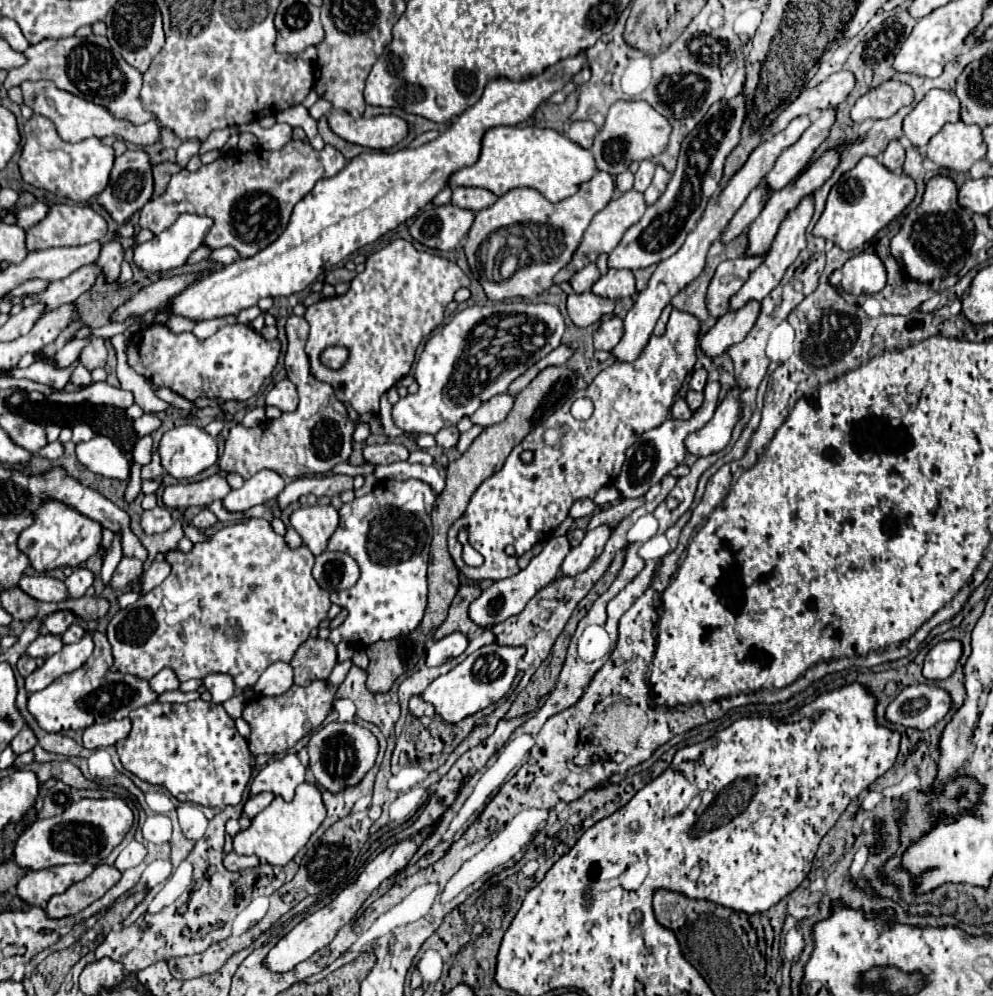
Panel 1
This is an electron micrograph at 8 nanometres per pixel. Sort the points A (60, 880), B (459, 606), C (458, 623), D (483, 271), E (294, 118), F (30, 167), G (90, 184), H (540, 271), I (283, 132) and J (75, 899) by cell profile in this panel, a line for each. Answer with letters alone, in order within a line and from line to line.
A
B C
D H
E
F G
I
J

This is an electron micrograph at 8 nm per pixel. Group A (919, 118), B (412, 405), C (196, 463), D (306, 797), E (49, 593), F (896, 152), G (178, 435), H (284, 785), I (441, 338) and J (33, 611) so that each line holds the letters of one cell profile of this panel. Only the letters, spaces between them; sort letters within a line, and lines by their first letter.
A
B I
C G
D
E
F
H
J

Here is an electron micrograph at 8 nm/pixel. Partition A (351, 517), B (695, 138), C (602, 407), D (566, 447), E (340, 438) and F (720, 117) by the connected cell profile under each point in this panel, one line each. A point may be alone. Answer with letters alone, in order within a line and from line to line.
A
B F
C D
E

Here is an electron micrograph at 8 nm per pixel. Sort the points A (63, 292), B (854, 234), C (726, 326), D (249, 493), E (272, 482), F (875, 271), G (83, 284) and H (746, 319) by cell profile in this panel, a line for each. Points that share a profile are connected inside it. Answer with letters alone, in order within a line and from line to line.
A G
B
C H
D E
F

